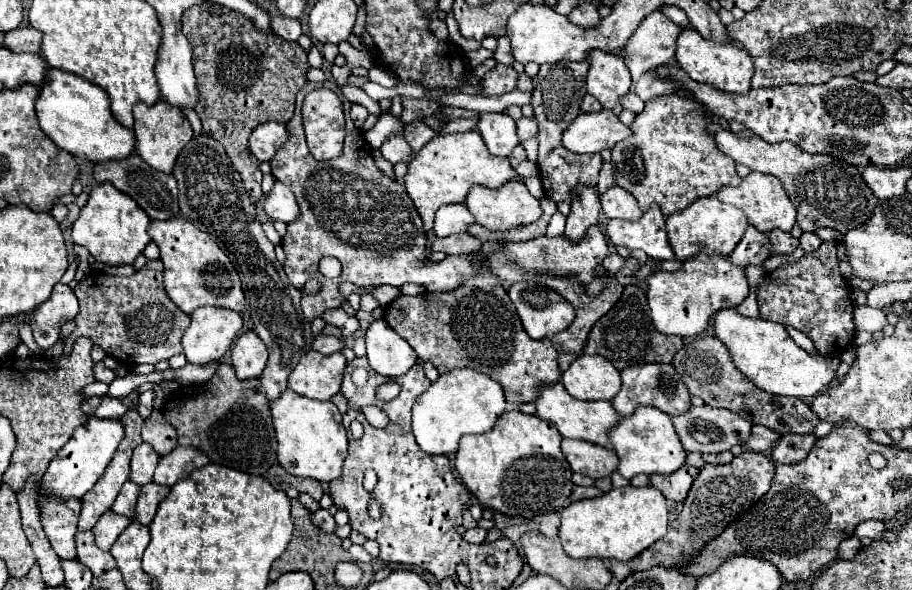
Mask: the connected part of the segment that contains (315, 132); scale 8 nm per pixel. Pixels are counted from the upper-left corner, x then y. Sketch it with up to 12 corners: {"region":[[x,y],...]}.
{"region":[[332,90],[308,92],[302,118],[314,158],[342,154],[344,110]]}

